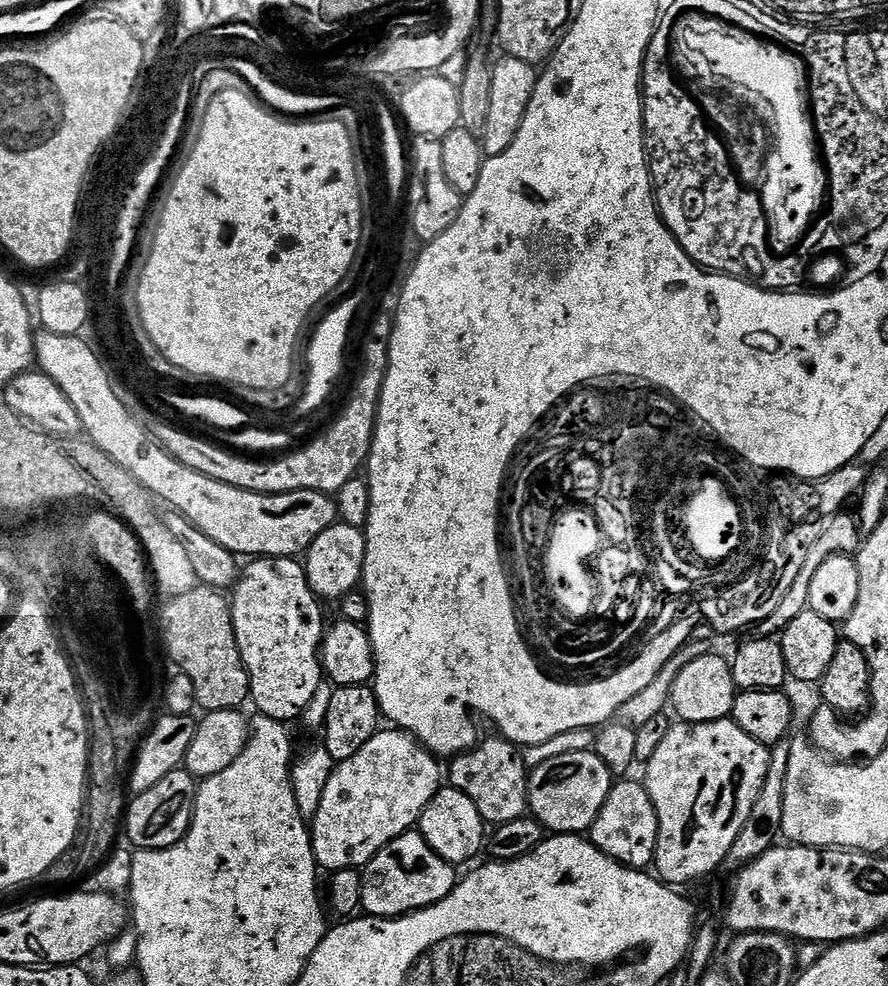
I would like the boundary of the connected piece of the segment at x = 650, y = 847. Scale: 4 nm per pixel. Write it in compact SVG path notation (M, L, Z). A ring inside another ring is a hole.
M620 778L613 783L610 794L590 829L590 839L595 848L618 864L644 870L655 861L658 818L650 802L650 794L639 779Z

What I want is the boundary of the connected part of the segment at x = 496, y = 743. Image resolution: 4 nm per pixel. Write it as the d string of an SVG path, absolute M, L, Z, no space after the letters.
M492 734L489 740L481 739L475 748L469 748L460 755L451 757L449 766L446 768L446 780L453 788L457 788L474 806L478 806L478 814L483 818L485 825L499 826L506 822L525 819L528 812L528 778L530 770L524 764L523 751L517 745L505 740L499 734Z

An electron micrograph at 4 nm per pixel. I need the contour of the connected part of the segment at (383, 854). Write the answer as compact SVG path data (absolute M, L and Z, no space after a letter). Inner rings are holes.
M409 830L394 838L385 848L378 850L370 863L362 869L361 909L369 916L406 916L437 904L450 894L458 883L457 869L449 860L443 860L421 836Z

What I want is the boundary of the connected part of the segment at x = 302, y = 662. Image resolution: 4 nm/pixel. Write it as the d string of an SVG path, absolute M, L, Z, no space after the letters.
M261 556L249 559L245 564L231 589L230 607L238 650L248 671L250 700L253 705L256 703L255 711L259 715L292 722L295 716L296 719L303 717L306 706L310 706L310 698L314 698L314 690L318 690L322 682L320 645L326 631L324 612L320 609L322 604L312 592L305 565L299 559L290 556Z

